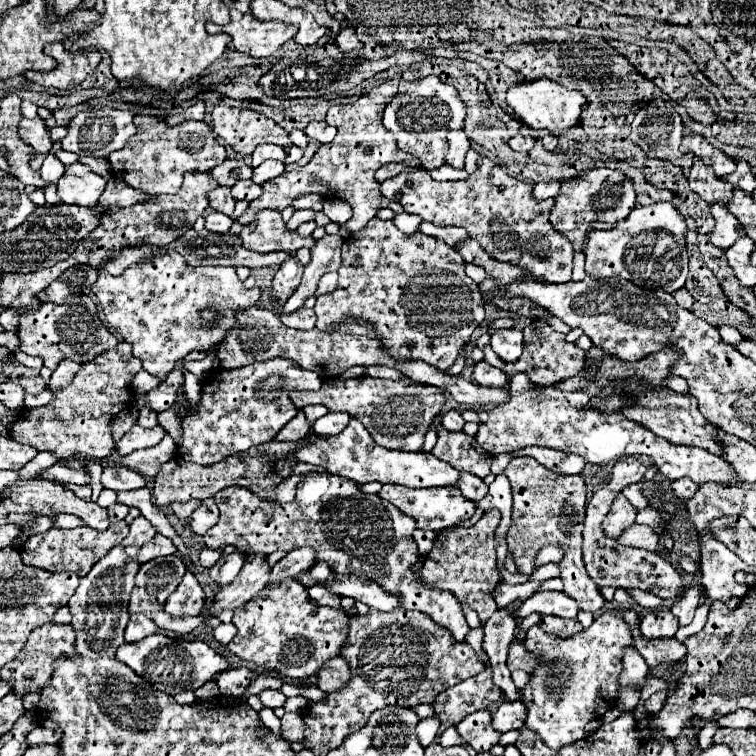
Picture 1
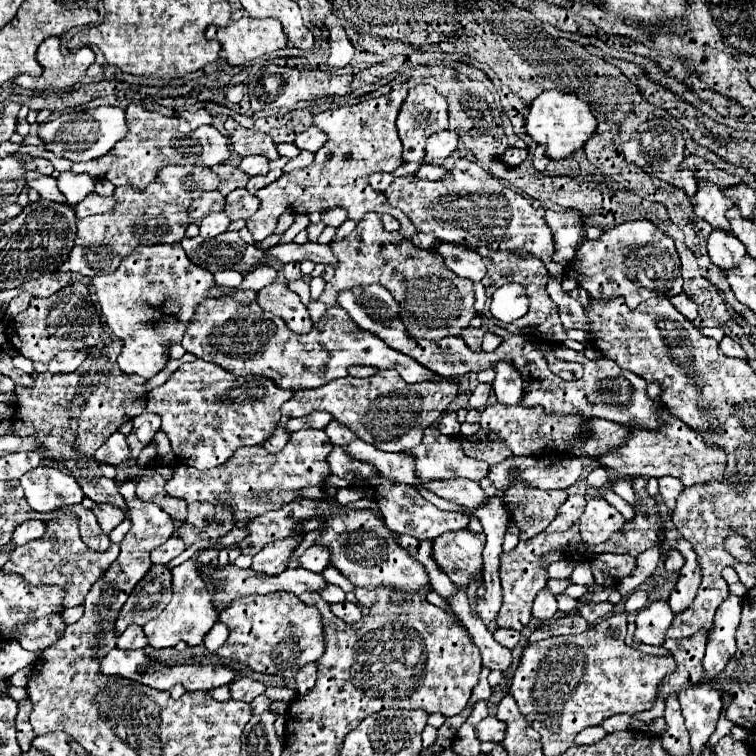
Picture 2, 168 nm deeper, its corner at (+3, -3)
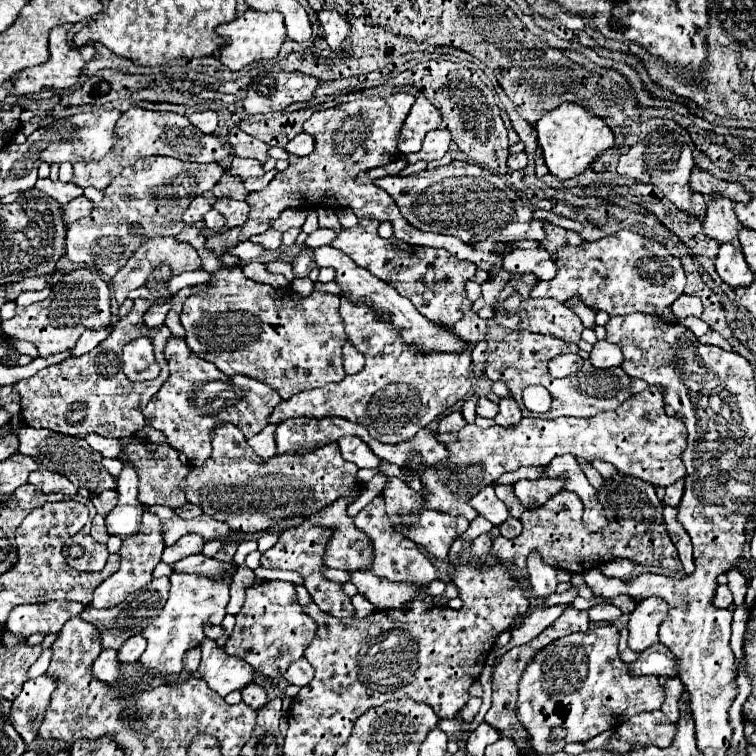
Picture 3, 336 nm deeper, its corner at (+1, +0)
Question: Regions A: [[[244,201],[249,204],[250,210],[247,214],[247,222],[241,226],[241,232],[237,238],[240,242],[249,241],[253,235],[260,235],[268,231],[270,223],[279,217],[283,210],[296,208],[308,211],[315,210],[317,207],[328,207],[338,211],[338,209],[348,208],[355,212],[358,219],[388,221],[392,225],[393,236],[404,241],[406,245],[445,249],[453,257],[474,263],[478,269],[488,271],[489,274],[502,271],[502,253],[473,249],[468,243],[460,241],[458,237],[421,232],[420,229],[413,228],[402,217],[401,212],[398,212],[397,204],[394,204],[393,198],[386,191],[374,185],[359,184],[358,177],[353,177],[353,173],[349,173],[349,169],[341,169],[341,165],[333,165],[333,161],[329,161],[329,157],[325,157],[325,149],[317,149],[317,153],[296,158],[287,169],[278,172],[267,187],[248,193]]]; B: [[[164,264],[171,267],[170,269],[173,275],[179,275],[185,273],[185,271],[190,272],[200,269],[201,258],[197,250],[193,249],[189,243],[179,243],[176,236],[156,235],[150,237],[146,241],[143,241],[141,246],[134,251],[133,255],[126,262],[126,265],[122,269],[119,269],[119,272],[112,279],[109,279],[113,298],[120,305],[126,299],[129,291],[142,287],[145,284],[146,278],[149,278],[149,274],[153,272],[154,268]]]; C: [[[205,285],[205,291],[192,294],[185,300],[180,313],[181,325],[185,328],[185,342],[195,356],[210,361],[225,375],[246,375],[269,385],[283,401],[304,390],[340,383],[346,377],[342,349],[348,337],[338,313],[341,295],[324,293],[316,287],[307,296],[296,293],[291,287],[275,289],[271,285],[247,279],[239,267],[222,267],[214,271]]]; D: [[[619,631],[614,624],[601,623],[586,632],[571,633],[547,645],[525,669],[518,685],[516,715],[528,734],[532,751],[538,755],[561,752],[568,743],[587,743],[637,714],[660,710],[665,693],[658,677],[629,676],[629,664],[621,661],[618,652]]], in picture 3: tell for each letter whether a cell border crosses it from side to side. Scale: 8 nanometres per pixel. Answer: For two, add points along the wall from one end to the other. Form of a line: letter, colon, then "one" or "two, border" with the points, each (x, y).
A: one
B: one
C: one
D: one

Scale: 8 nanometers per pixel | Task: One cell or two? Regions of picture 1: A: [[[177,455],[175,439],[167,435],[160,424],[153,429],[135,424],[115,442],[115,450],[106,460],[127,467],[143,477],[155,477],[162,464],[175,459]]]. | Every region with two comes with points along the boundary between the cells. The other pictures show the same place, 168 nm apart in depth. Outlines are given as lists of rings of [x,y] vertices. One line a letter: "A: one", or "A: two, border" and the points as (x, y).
A: two, border (166, 435), (154, 446), (139, 448), (123, 456), (115, 449)

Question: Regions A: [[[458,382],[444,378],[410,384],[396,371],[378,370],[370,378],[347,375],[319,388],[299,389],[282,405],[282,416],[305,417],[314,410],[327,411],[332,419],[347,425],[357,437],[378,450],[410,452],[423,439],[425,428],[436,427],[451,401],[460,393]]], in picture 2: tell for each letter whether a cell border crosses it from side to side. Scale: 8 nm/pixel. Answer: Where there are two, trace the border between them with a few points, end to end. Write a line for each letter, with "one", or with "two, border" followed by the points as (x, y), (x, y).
A: one

